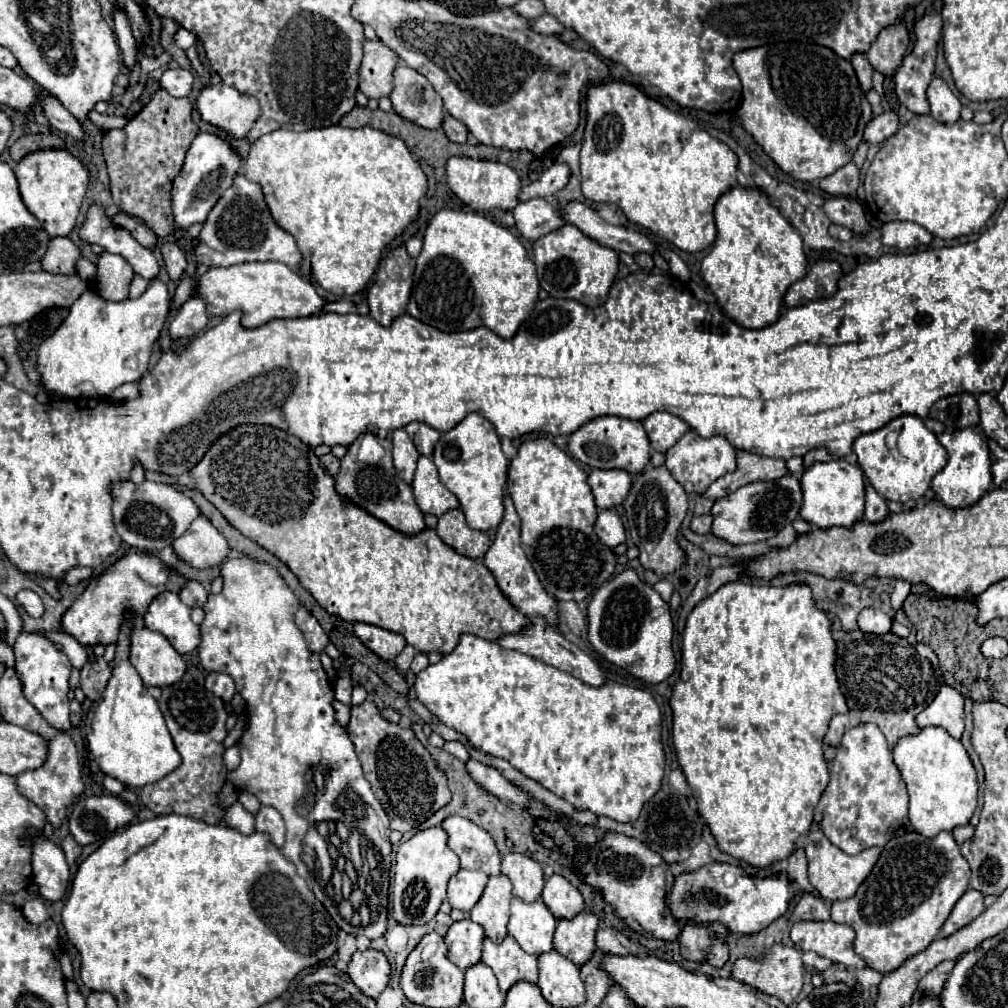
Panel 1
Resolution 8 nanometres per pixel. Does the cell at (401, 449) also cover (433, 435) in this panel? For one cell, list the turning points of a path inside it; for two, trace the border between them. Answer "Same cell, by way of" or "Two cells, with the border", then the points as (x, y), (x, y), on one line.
Two cells, with the border (404, 428), (421, 455)

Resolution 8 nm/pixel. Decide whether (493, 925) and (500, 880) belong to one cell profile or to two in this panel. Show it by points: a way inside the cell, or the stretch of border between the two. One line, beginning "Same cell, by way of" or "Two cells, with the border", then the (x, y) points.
Same cell, by way of (503, 904)

